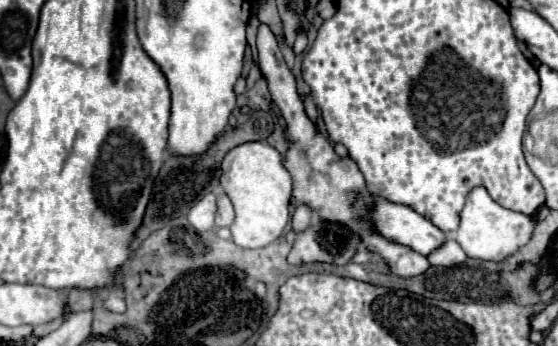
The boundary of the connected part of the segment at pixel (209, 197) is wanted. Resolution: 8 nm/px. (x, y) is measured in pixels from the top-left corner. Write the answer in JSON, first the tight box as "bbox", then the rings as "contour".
{"bbox":[188,194,216,230],"contour":[[[206,194],[190,212],[188,220],[196,230],[210,230],[214,228],[214,216],[216,216],[216,194]]]}

